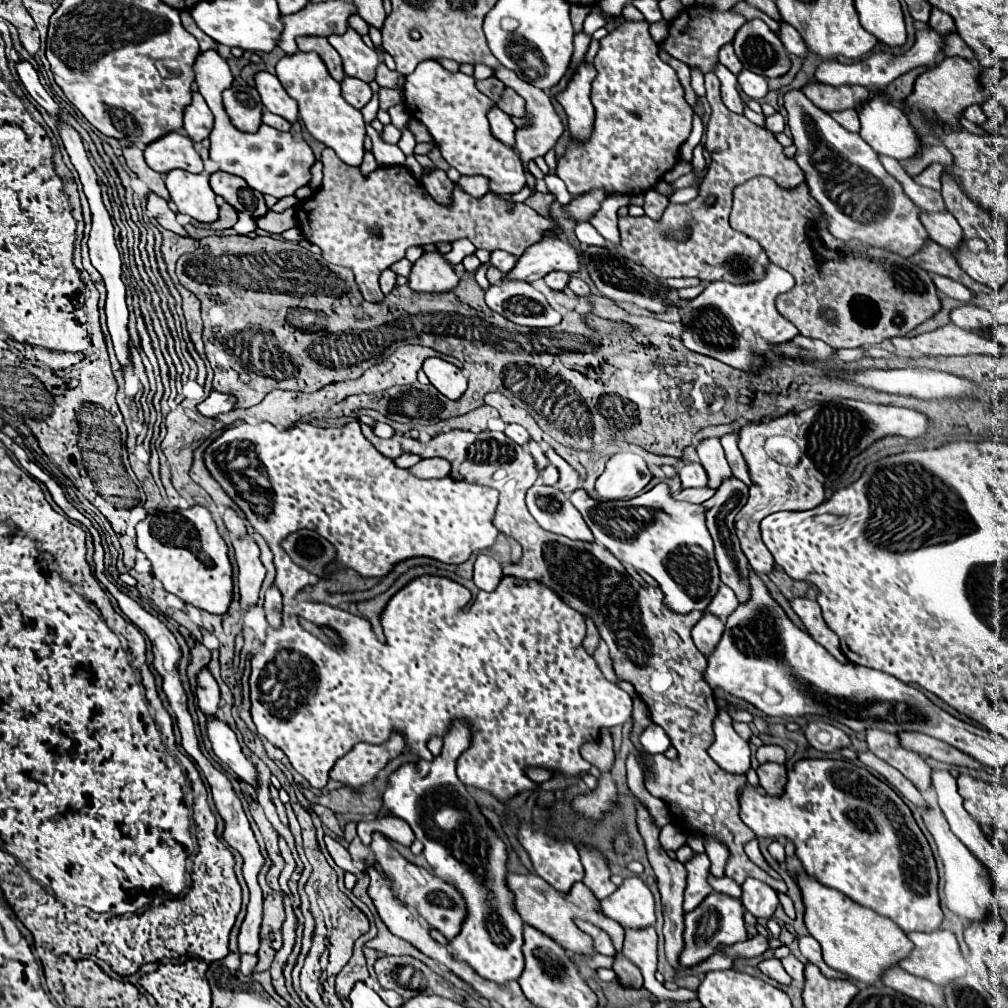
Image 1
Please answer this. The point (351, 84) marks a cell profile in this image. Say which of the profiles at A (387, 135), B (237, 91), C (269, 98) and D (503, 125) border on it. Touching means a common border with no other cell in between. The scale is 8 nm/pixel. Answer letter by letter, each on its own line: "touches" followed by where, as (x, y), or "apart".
A: apart
B: apart
C: apart
D: apart

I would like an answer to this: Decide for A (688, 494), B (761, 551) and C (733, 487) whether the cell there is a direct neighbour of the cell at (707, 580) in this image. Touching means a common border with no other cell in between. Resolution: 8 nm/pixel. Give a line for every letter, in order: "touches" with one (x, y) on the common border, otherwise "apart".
A: touches (687, 501)
B: apart
C: touches (712, 541)

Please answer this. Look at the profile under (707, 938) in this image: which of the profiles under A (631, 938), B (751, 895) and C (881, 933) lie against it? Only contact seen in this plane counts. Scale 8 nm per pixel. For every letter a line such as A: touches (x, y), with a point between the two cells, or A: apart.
A: apart
B: touches (742, 903)
C: apart

